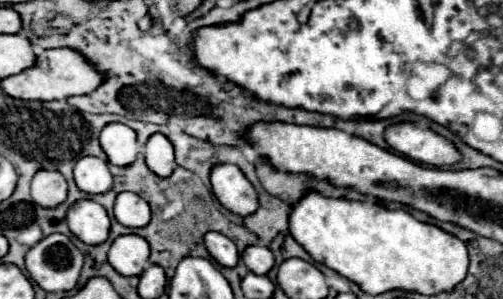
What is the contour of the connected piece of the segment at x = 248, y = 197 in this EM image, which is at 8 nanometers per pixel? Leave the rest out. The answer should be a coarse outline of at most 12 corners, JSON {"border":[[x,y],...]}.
{"border":[[235,164],[211,172],[213,194],[229,212],[251,216],[259,198]]}

